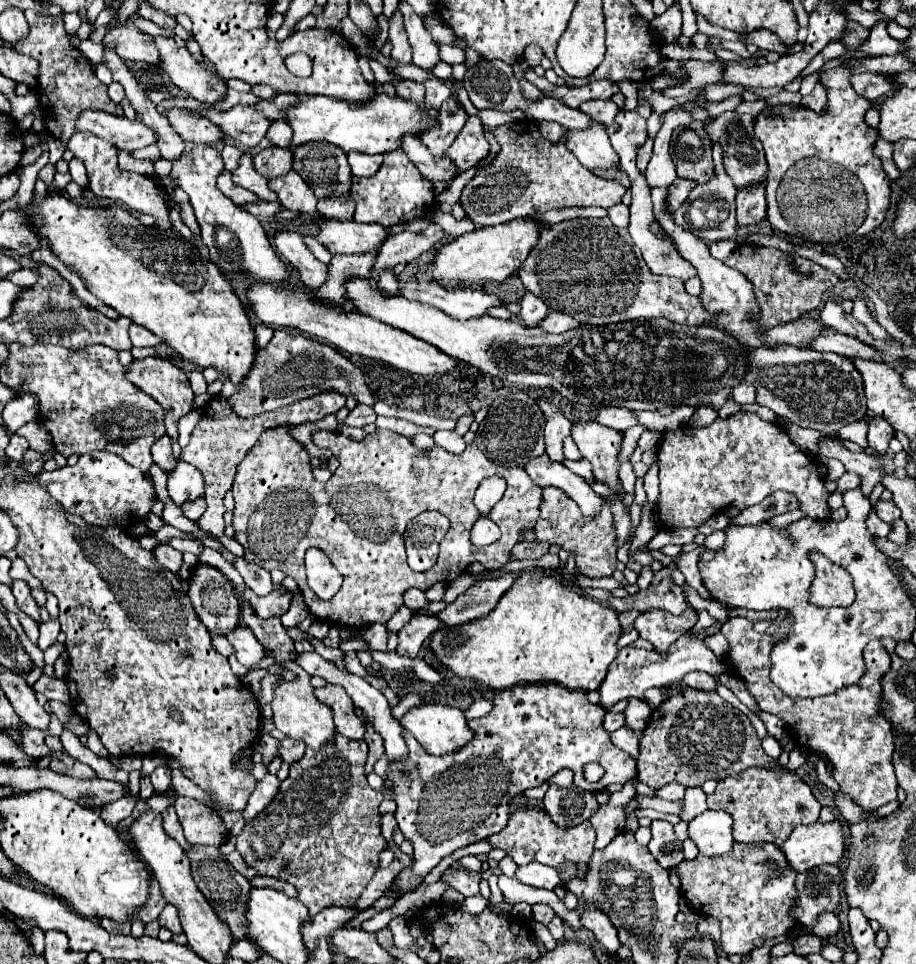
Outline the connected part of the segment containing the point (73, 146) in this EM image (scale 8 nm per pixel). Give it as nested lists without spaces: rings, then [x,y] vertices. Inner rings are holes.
[[[74,132],[72,138],[70,138],[70,142],[68,142],[68,150],[72,150],[74,156],[84,162],[84,166],[88,170],[88,178],[90,178],[88,188],[96,196],[122,200],[134,212],[156,216],[156,220],[158,220],[156,226],[158,228],[162,228],[162,230],[172,228],[172,224],[168,220],[168,204],[160,196],[158,180],[152,178],[152,176],[142,176],[142,174],[136,174],[136,172],[124,172],[124,170],[120,170],[118,168],[118,150],[116,150],[114,144],[108,144],[108,140],[100,140],[98,136],[92,136],[92,134]]]

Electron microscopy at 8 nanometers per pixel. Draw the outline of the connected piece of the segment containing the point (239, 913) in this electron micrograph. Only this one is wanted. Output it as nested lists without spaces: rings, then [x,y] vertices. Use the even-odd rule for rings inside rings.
[[[192,844],[190,850],[186,852],[186,856],[190,860],[192,878],[194,878],[196,886],[200,888],[204,898],[212,904],[218,918],[232,928],[234,942],[244,940],[244,934],[246,934],[246,928],[248,928],[246,920],[244,920],[244,906],[246,906],[246,900],[248,900],[248,892],[250,892],[250,882],[230,866],[228,858],[220,852],[220,848],[208,848],[208,846]]]

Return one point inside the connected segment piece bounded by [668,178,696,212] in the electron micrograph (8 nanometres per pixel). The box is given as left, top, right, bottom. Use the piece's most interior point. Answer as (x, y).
(680, 189)

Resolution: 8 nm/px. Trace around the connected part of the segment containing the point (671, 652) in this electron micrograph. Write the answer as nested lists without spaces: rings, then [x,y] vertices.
[[[688,632],[684,636],[680,636],[680,640],[676,640],[668,648],[668,652],[656,652],[656,650],[648,652],[648,650],[638,650],[634,646],[626,646],[618,652],[616,660],[610,664],[608,678],[604,680],[604,684],[598,690],[600,706],[610,708],[612,704],[616,704],[624,698],[630,698],[630,696],[640,698],[648,688],[674,686],[692,670],[702,670],[702,672],[710,674],[712,678],[720,678],[726,672],[726,666],[722,660],[718,660],[718,656],[714,656],[714,652],[702,640],[692,640],[688,636]]]

